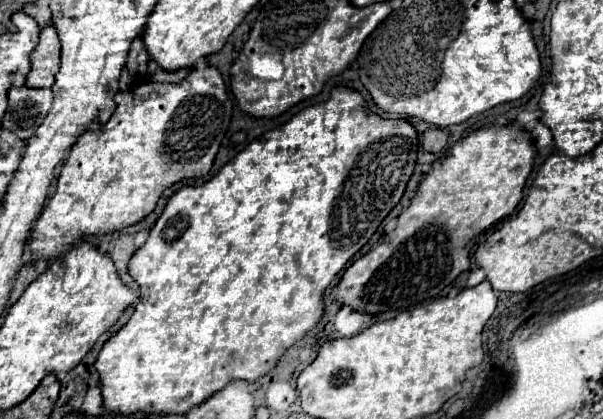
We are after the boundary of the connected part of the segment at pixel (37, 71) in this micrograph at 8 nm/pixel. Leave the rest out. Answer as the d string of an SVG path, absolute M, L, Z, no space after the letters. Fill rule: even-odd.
M44 26L40 42L32 50L32 68L26 78L28 88L52 88L60 66L60 40L54 26Z

